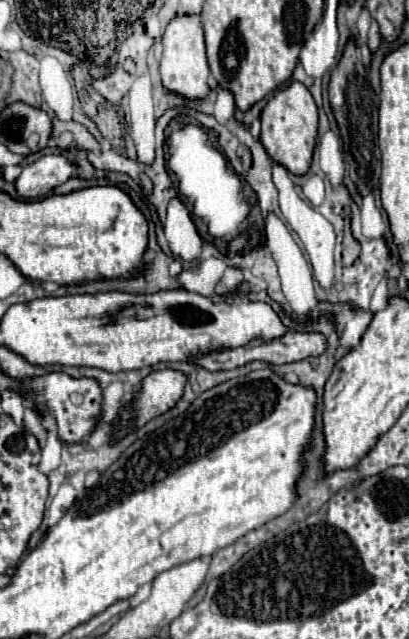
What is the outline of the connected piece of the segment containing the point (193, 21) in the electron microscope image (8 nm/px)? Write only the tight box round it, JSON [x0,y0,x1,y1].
[160,17,208,99]

